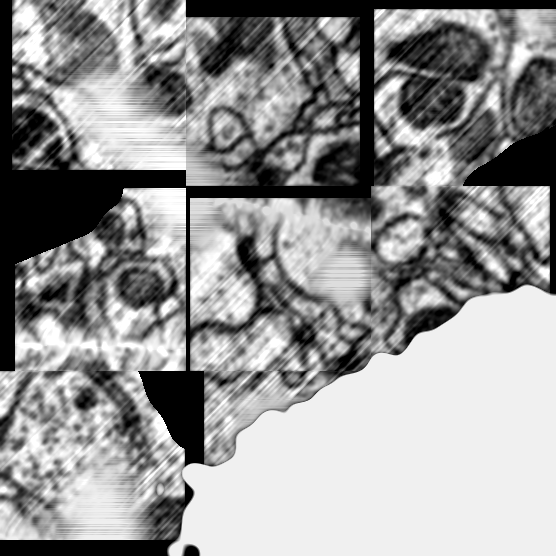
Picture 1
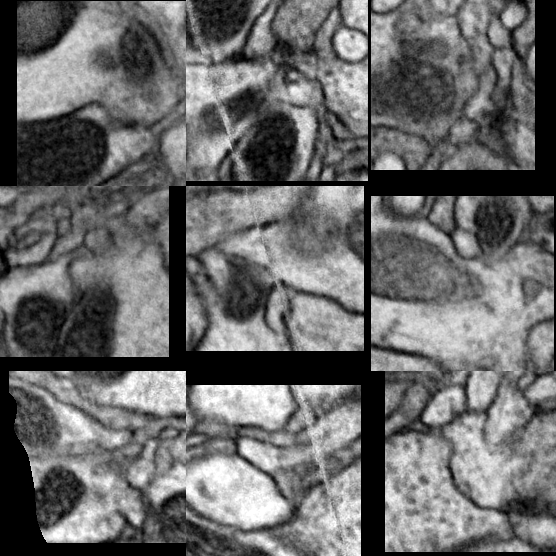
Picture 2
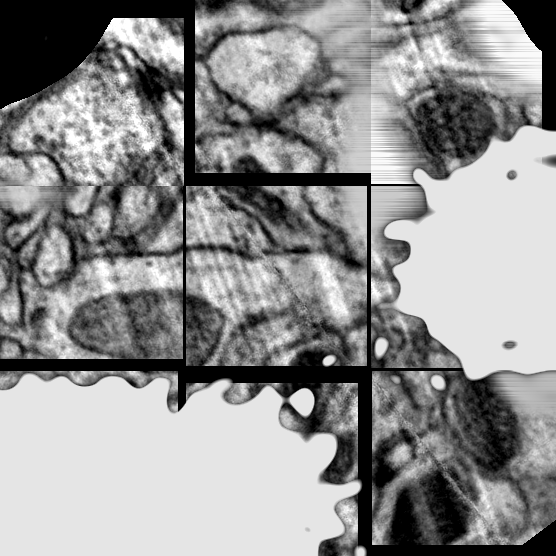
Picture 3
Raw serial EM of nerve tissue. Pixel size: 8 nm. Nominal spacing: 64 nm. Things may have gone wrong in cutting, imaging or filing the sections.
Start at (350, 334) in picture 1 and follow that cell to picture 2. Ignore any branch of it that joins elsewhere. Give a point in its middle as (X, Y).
(162, 460)

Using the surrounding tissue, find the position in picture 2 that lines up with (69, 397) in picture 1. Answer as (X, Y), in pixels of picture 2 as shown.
(438, 526)

